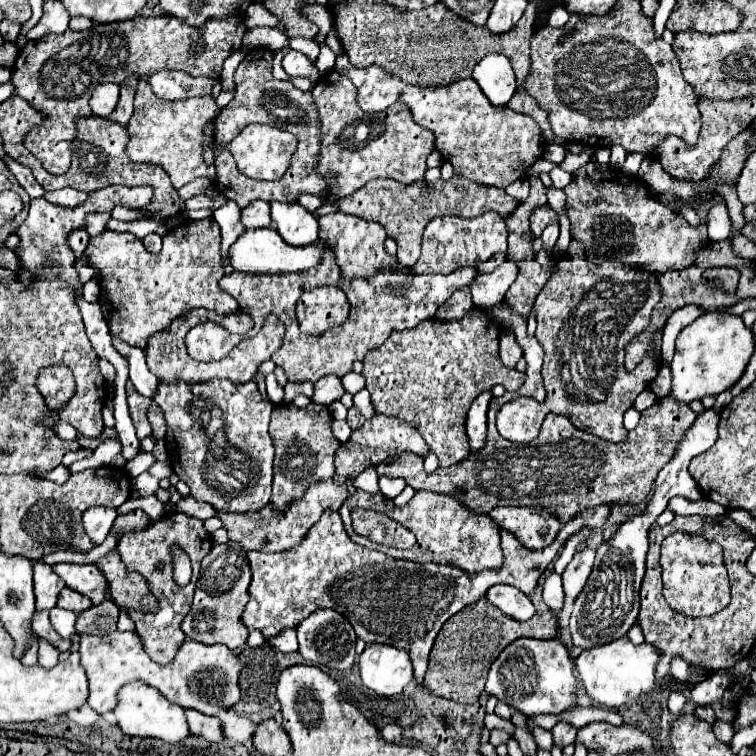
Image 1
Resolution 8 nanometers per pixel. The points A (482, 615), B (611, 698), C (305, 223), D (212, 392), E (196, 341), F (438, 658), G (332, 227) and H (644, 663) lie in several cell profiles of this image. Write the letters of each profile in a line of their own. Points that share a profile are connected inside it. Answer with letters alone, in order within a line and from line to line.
A F
B H
C
D
E
G

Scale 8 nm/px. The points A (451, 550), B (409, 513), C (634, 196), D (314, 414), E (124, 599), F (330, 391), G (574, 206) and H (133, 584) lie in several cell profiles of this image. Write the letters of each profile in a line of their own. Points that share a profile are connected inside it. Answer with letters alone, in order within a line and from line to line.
A B
C G
D
E H
F

